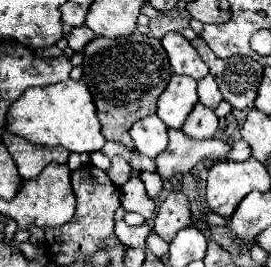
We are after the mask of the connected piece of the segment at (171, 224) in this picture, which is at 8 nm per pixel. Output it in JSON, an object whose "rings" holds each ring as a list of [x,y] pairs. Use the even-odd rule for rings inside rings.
{"rings":[[[171,192],[159,206],[155,216],[155,234],[159,234],[165,242],[171,242],[177,232],[191,224],[189,200],[183,192]]]}

